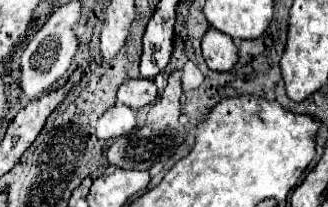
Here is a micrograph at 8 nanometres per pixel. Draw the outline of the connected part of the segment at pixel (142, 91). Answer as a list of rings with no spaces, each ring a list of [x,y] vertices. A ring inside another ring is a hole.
[[[128,80],[118,88],[118,102],[130,106],[132,110],[140,110],[148,104],[154,104],[158,98],[156,84],[152,80]]]

